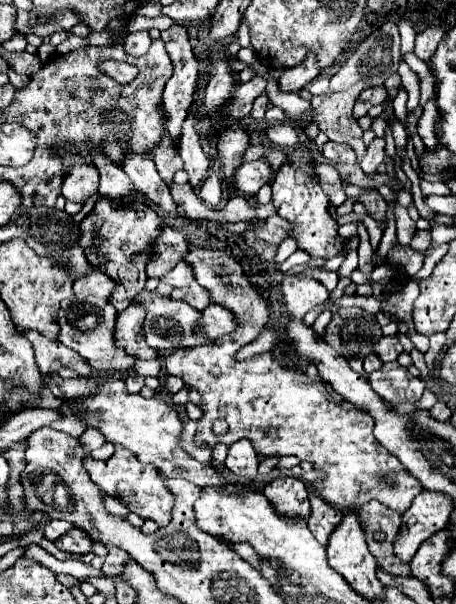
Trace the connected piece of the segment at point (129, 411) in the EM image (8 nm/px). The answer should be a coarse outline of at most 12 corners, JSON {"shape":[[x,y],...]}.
{"shape":[[105,378],[81,412],[165,478],[219,486],[221,468],[179,446],[185,422],[161,398]]}

